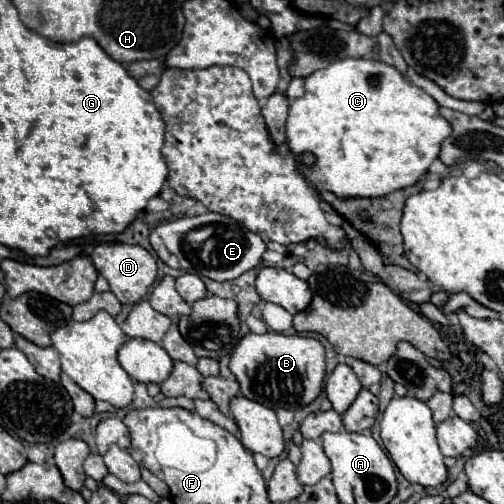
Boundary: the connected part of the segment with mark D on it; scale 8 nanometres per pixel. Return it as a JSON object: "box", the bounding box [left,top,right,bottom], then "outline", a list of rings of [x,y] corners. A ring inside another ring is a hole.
{"box":[90,244,157,304],"outline":[[[98,244],[92,254],[90,254],[94,268],[108,280],[110,290],[114,292],[114,296],[122,302],[122,304],[136,304],[140,302],[150,286],[154,284],[157,278],[157,261],[152,258],[152,254],[148,250],[144,250],[142,246],[130,246],[130,244]]]}

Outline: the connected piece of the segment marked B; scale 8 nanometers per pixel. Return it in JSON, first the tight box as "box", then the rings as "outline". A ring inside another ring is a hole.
{"box":[230,332,326,410],"outline":[[[278,332],[246,334],[230,358],[230,370],[236,376],[242,396],[260,402],[272,410],[296,410],[310,404],[320,392],[326,376],[324,346],[312,336],[284,336]]]}

